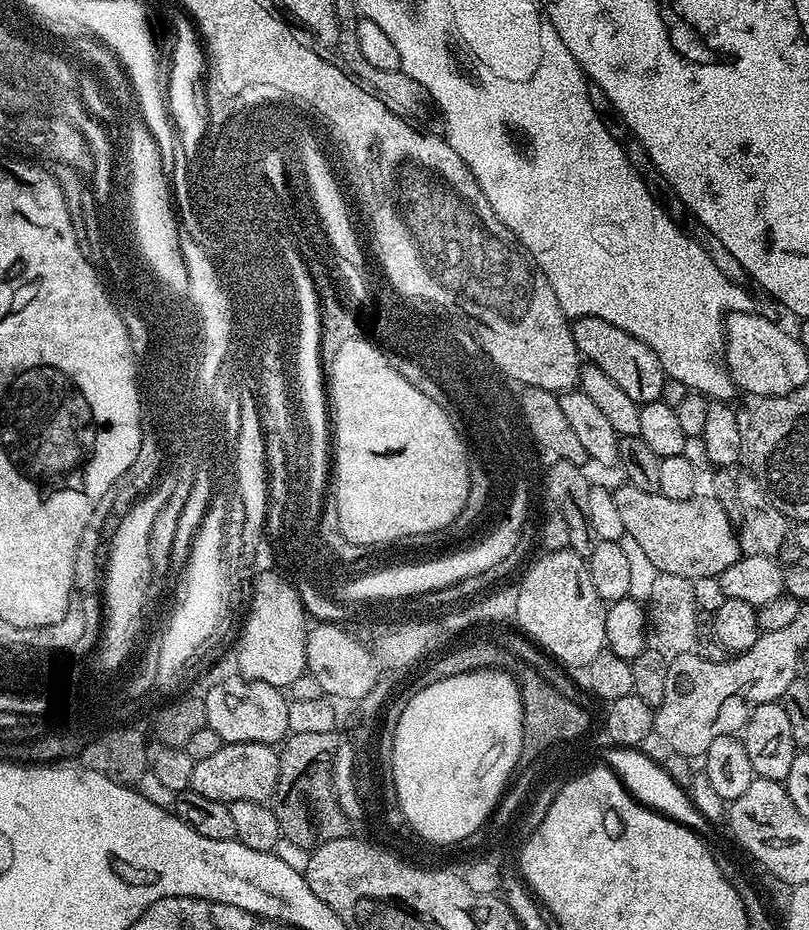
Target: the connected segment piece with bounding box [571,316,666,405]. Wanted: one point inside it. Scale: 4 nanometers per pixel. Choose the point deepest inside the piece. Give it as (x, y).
(634, 368)

